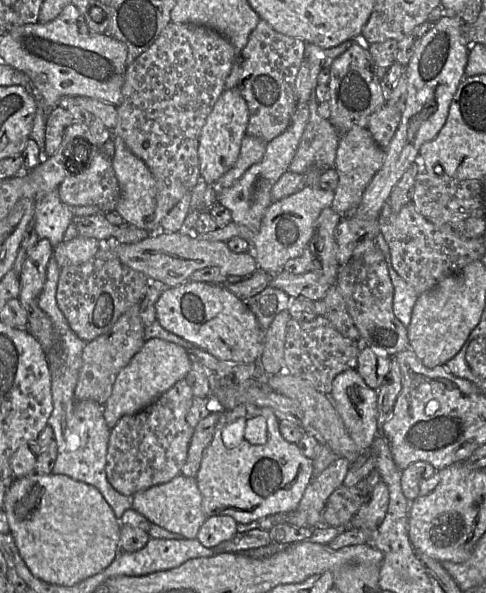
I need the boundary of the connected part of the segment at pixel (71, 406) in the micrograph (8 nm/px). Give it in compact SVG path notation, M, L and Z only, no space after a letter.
M52 255L47 268L46 282L38 301L40 309L49 316L54 328L59 332L63 347L60 364L51 369L53 411L48 419L48 426L53 429L53 439L57 443L58 449L52 474L67 475L74 480L97 488L119 520L126 510L133 508L134 496L119 493L107 480L106 462L111 429L104 419L104 406L92 400L76 401L74 398L74 390L82 365L82 353L87 342L80 339L71 330L57 305L56 292L60 271L61 269Z

